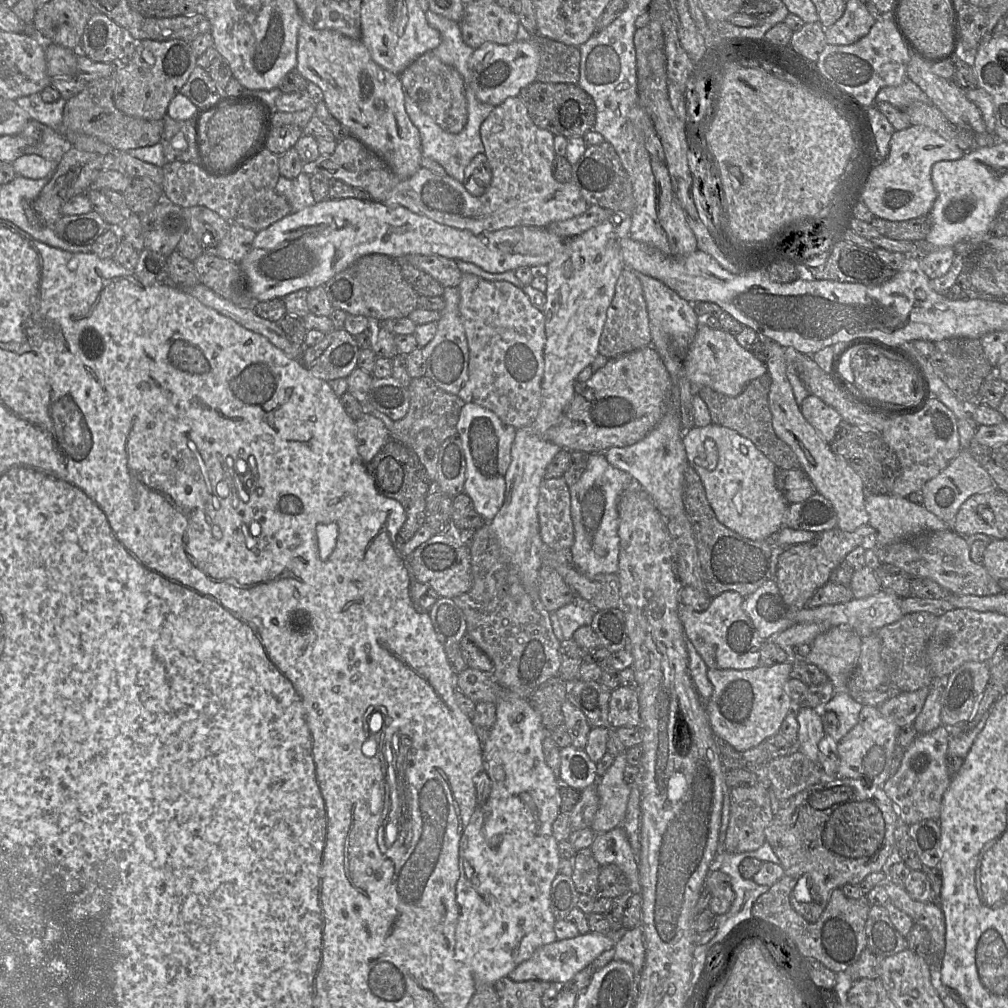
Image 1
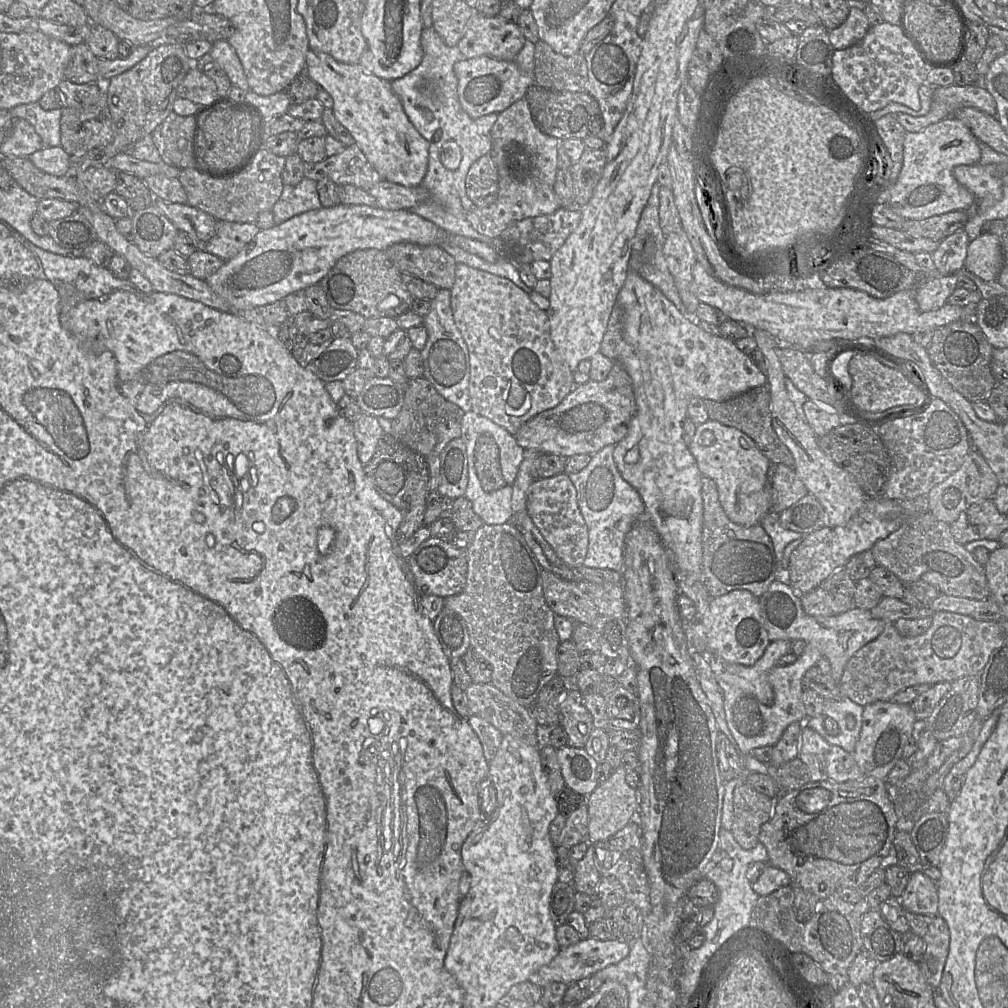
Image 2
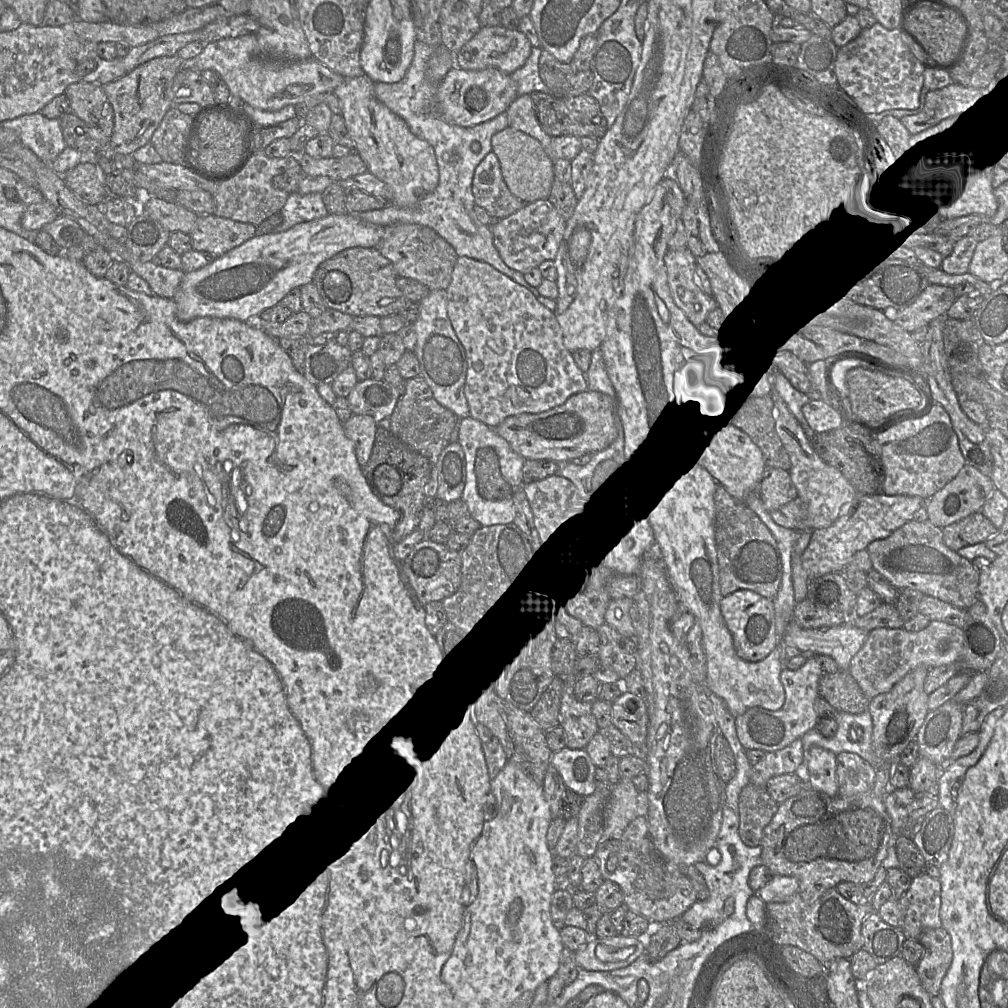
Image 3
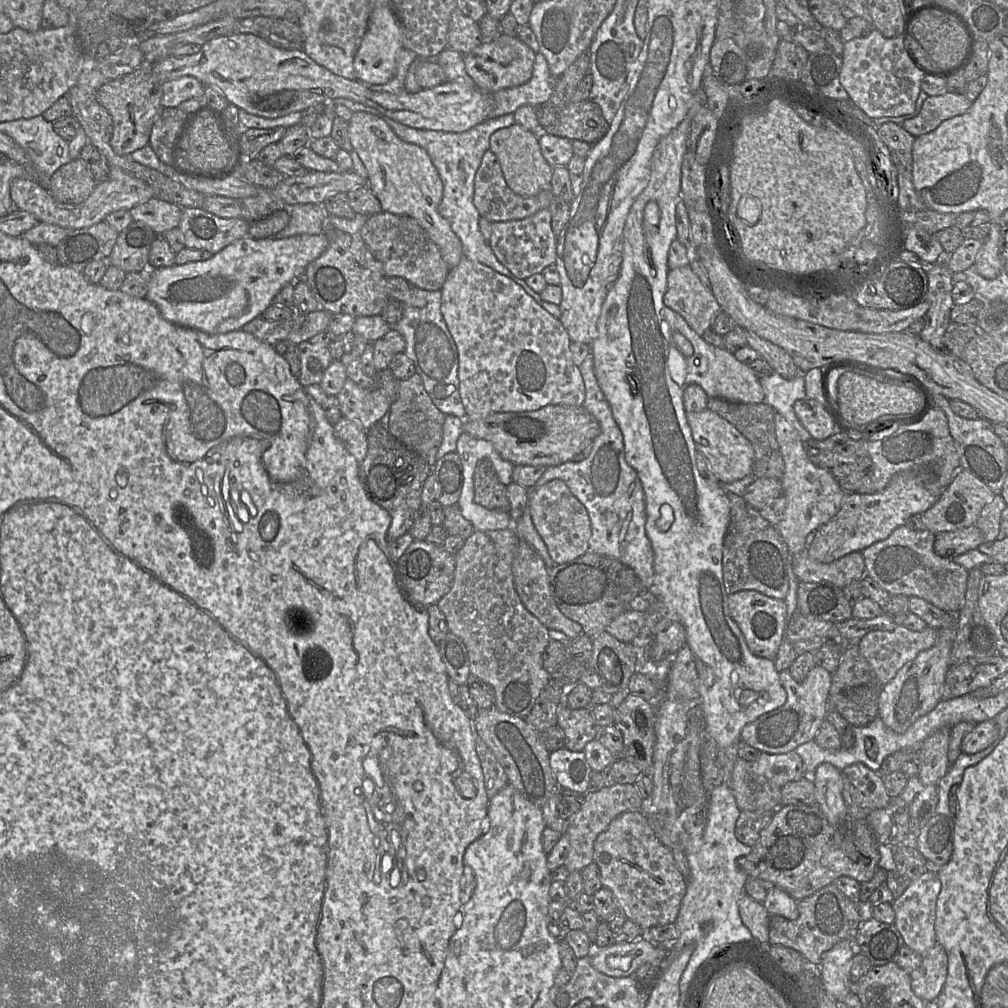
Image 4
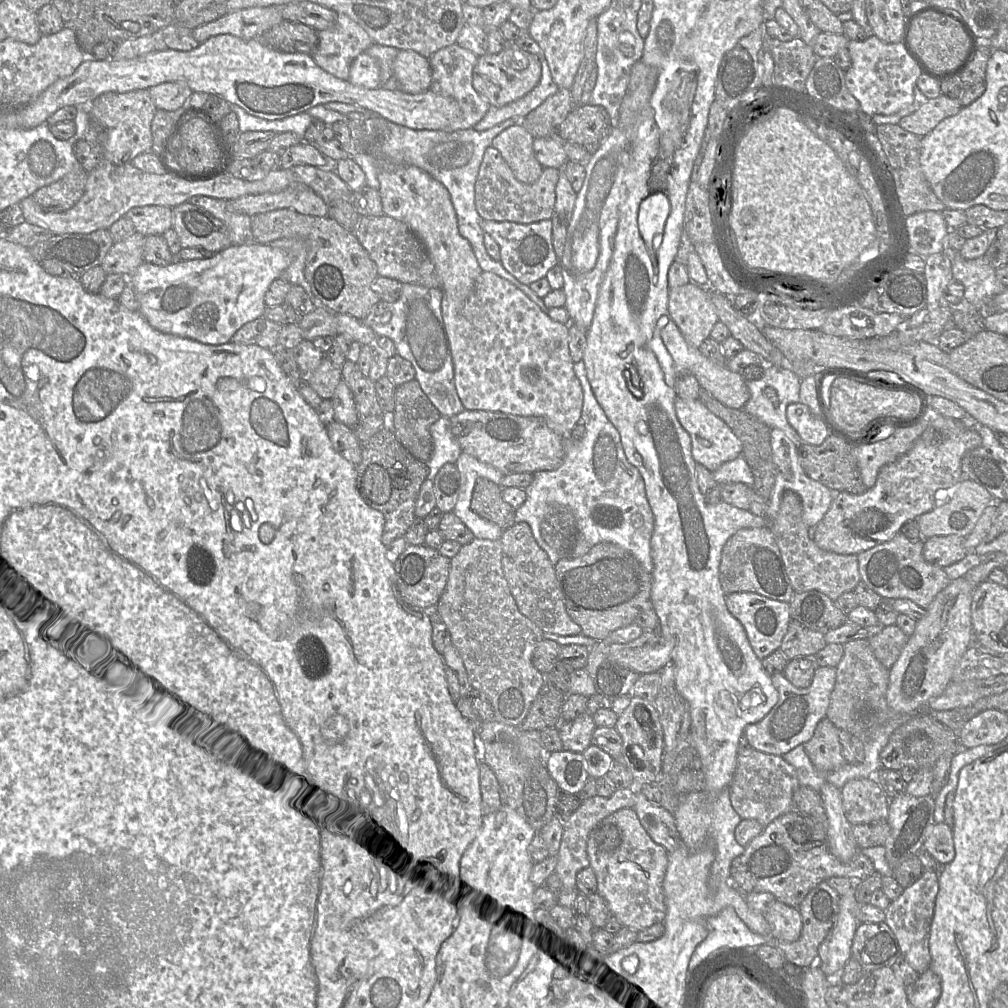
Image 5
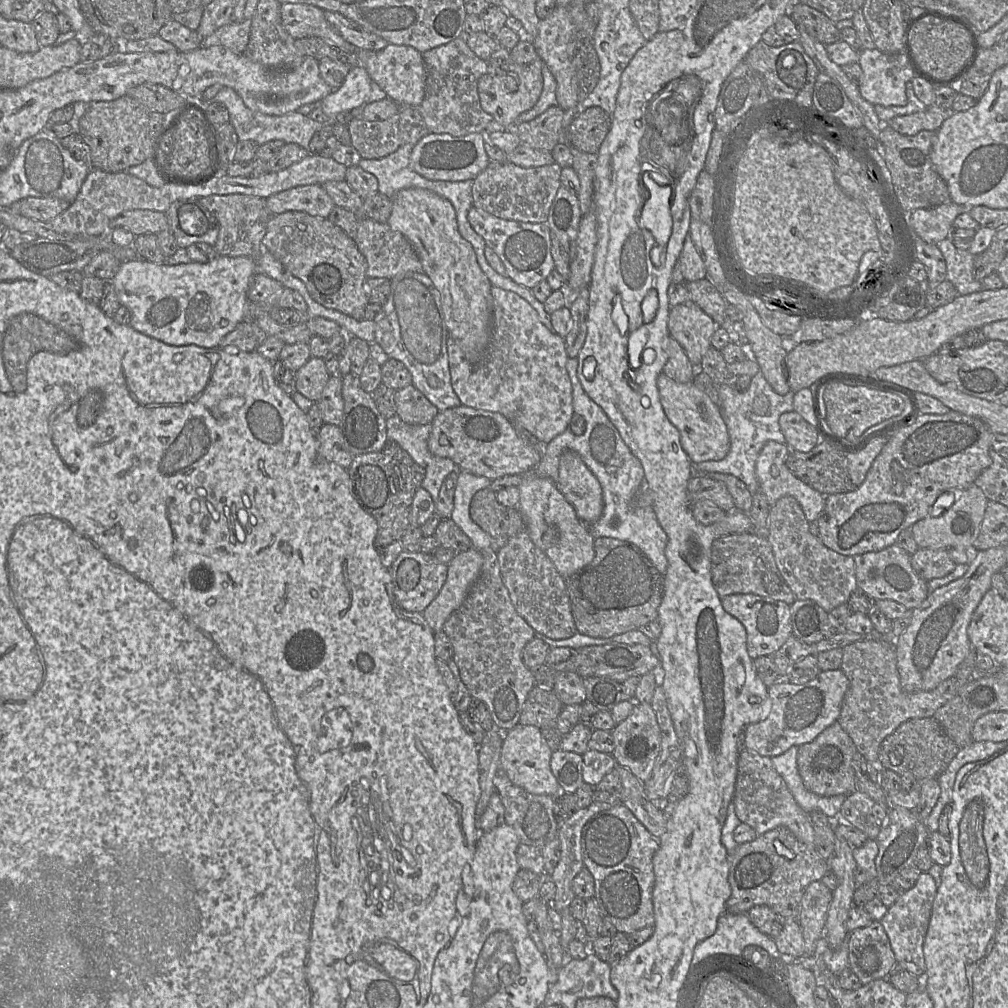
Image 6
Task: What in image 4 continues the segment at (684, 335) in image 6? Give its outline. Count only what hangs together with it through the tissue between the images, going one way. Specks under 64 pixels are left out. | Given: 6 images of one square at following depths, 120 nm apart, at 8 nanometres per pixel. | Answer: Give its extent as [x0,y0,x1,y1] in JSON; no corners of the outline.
[664,265,721,336]

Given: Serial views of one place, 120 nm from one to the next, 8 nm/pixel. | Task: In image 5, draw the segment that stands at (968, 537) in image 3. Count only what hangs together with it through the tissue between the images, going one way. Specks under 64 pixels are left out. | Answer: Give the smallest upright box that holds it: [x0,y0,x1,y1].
[923,535,968,568]

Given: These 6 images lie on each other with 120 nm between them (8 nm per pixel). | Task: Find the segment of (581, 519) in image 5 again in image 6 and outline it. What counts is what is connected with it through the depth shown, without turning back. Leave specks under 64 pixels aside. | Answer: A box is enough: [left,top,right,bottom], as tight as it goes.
[533,358,667,575]

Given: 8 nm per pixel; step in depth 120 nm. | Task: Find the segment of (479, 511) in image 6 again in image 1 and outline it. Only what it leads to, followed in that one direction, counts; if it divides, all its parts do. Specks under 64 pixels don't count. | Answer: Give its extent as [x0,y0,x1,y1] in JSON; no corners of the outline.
[458,417,498,477]

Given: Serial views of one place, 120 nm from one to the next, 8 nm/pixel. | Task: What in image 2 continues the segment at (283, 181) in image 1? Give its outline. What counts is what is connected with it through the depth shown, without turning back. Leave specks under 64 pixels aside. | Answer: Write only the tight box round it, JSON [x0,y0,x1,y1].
[272,177,321,225]

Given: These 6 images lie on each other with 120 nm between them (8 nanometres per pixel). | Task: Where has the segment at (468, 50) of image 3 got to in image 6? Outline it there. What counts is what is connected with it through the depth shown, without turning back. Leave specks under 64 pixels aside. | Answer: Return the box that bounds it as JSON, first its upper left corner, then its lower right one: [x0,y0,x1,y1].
[477,54,544,129]

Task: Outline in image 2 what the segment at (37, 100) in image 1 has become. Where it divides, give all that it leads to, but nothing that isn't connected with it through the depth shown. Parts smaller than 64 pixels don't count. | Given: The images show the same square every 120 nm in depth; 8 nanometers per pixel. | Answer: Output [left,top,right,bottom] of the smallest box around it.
[9,102,62,147]

